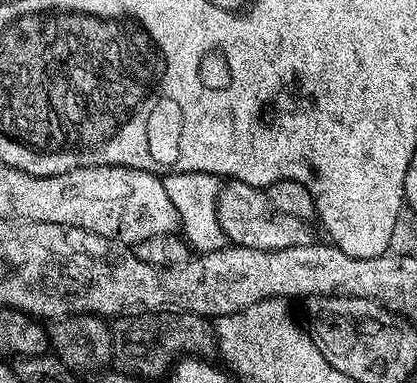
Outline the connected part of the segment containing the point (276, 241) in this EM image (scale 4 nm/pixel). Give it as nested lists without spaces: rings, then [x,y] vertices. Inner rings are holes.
[[[229,180],[221,188],[220,197],[216,200],[216,214],[225,238],[233,245],[258,251],[282,251],[309,240],[309,226],[305,222],[294,219],[294,215],[282,215],[269,203],[265,190],[255,189],[241,181]]]

